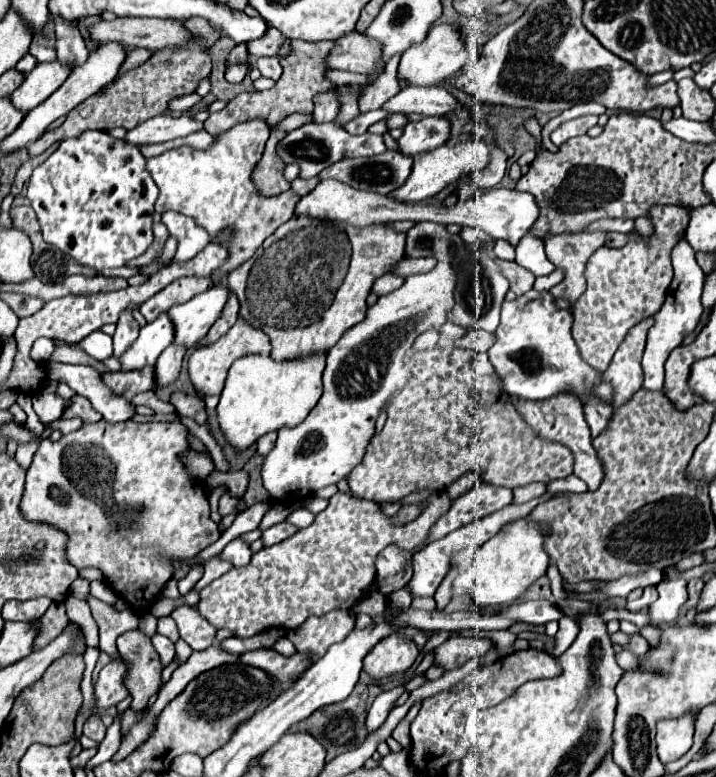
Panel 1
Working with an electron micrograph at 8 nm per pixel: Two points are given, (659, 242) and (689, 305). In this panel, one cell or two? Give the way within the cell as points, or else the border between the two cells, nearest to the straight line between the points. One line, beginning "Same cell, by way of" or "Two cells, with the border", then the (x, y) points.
Two cells, with the border (653, 318), (658, 311), (661, 311), (673, 279), (673, 265), (671, 262), (673, 246), (684, 236)

